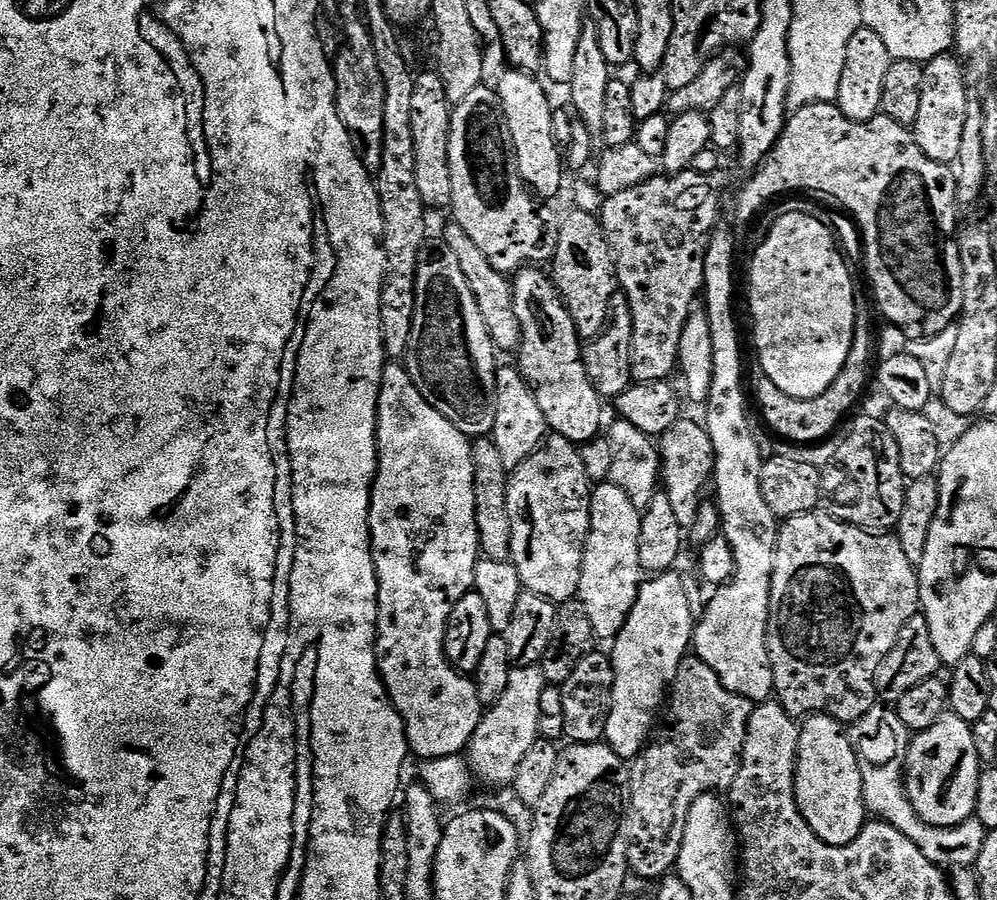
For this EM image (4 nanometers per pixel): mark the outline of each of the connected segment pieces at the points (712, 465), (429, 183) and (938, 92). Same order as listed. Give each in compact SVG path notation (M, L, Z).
M682 418L670 426L658 440L660 466L662 469L662 491L670 498L678 522L691 530L698 518L698 510L705 503L704 491L711 489L716 474L716 451L710 442L710 434L703 423L695 424Z
M421 71L417 75L410 105L410 122L414 126L414 171L425 209L448 210L454 198L454 181L450 179L450 126L454 108L446 98L446 86L439 71L431 71Z
M952 54L938 56L924 64L922 103L914 125L914 135L924 153L939 164L955 165L962 145L966 125L969 81L964 81L964 68Z

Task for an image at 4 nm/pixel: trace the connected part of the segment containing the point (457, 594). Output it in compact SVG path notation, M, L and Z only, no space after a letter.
M400 362L385 363L384 373L382 374L382 382L380 383L380 397L378 398L378 410L376 411L376 479L372 482L372 505L370 506L370 514L368 515L368 529L372 535L372 557L374 558L374 566L376 567L376 577L378 578L378 622L376 623L376 668L380 671L380 677L384 679L384 689L388 691L388 696L392 700L392 705L398 710L398 714L404 719L404 729L408 735L408 747L413 757L420 756L421 761L437 760L438 758L446 758L447 756L461 755L467 749L468 743L472 741L472 735L478 725L482 715L482 705L478 698L478 690L475 683L465 673L462 673L453 668L452 663L448 661L448 655L444 652L444 635L448 629L448 619L454 610L454 606L458 606L458 602L462 602L462 598L466 593L473 591L474 588L474 570L476 569L476 561L481 555L480 543L478 542L478 526L476 525L476 515L474 514L474 462L472 461L472 440L462 434L462 430L458 430L458 426L454 426L454 422L450 422L446 418L442 418L442 414L438 414L438 410L434 410L434 406L430 406L430 402L426 402L426 398L422 398L422 394L418 390L418 386L414 386L414 382L410 378L407 367Z

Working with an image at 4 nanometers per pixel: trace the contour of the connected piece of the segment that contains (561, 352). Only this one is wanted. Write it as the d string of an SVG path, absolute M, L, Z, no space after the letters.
M529 266L515 273L514 306L520 323L522 345L518 350L518 367L524 373L524 380L534 390L534 398L538 398L538 406L542 410L542 418L546 418L549 429L555 435L566 438L571 444L585 446L605 427L604 404L605 401L596 393L596 387L590 382L584 365L582 341L576 327L574 318L568 313L564 299L556 289L556 285L547 271L536 266Z

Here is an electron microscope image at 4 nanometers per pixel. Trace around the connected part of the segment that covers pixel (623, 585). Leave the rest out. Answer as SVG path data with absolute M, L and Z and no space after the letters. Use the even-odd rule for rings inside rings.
M610 482L597 483L592 490L592 505L590 506L590 530L588 531L588 541L584 547L584 557L582 558L582 578L580 579L580 601L586 606L586 614L590 614L590 626L594 626L594 634L597 641L607 642L615 641L616 635L622 630L622 626L626 622L626 618L630 614L630 610L634 606L634 602L640 593L640 585L642 583L642 569L638 562L638 534L640 533L641 509L634 506L634 502L630 502L630 498L626 498L626 494L622 494L622 490L618 490L618 486L614 486Z

